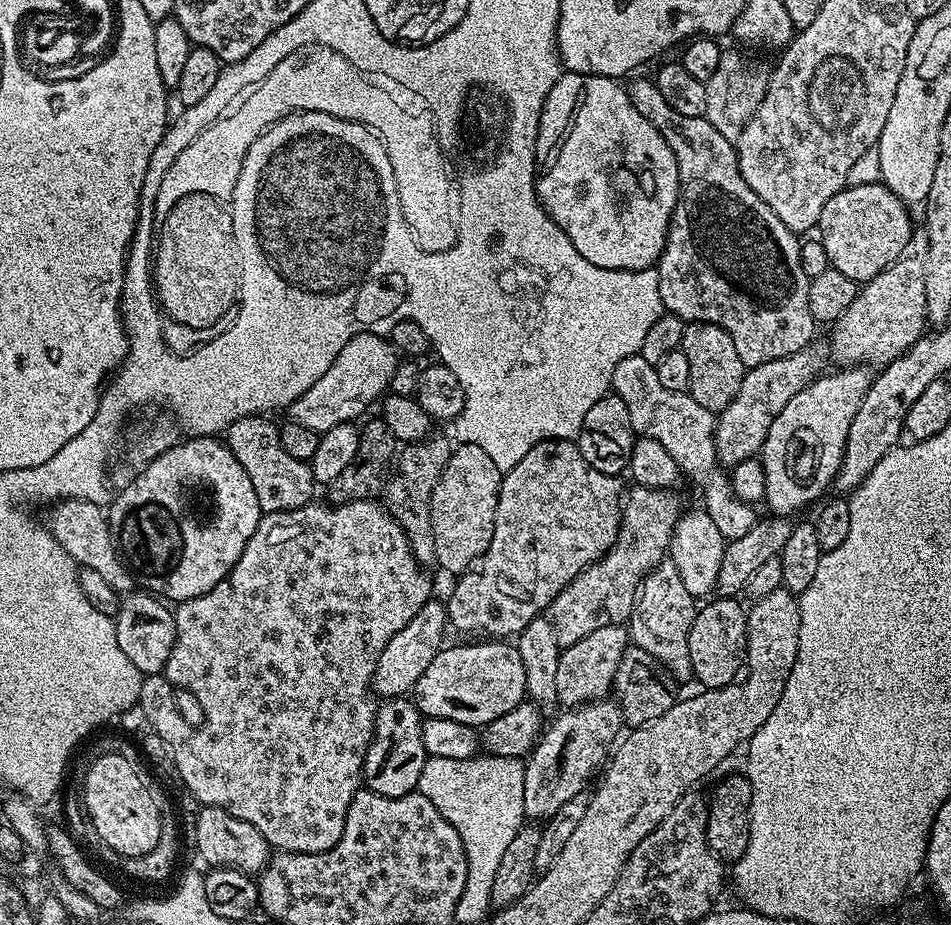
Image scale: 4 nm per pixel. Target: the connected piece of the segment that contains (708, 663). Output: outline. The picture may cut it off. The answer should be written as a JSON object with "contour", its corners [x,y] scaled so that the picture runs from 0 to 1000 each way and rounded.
{"contour":[[[774,646],[746,648],[744,654],[733,661],[730,672],[726,677],[726,720],[731,738],[736,738],[741,745],[762,744],[779,730],[787,707],[787,663],[783,654],[777,653]]]}

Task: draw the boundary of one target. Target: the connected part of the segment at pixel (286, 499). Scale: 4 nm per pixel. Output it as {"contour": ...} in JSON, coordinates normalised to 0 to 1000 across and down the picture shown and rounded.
{"contour":[[[278,448],[252,450],[238,464],[240,484],[250,495],[254,508],[259,508],[259,517],[263,517],[263,525],[267,525],[267,534],[271,534],[271,547],[274,555],[304,554],[318,549],[329,539],[327,505],[321,498],[309,495],[297,486],[294,464],[282,455]]]}

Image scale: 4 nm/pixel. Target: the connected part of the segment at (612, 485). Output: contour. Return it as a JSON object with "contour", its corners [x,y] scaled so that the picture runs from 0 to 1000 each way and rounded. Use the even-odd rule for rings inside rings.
{"contour":[[[600,475],[572,476],[562,481],[543,504],[529,511],[515,590],[481,626],[484,628],[475,645],[470,645],[474,678],[484,683],[510,683],[513,690],[538,690],[546,685],[609,618],[615,618],[648,587],[654,565],[652,521],[647,515],[625,508]]]}

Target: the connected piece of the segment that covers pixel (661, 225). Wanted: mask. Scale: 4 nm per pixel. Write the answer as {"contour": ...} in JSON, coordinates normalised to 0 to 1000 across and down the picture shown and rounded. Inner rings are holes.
{"contour":[[[594,77],[586,86],[585,92],[576,98],[575,106],[568,120],[568,135],[566,136],[566,149],[564,150],[564,214],[572,222],[572,228],[604,262],[604,270],[616,279],[616,283],[625,283],[625,288],[634,290],[651,290],[654,294],[674,294],[676,290],[687,289],[693,282],[694,275],[698,270],[698,259],[702,256],[702,243],[707,240],[707,226],[711,223],[711,216],[715,212],[715,194],[713,192],[713,175],[700,158],[696,145],[667,119],[659,98],[652,95],[647,85],[641,82],[620,82],[612,78]]]}

